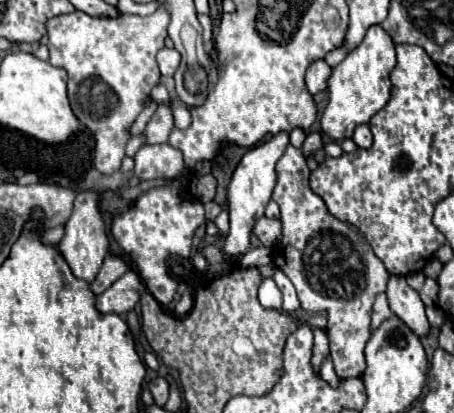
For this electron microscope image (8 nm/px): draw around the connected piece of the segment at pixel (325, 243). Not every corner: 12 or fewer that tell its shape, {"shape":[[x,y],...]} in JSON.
{"shape":[[276,164],[284,238],[272,262],[304,310],[328,312],[336,374],[362,376],[390,274],[308,184]]}

